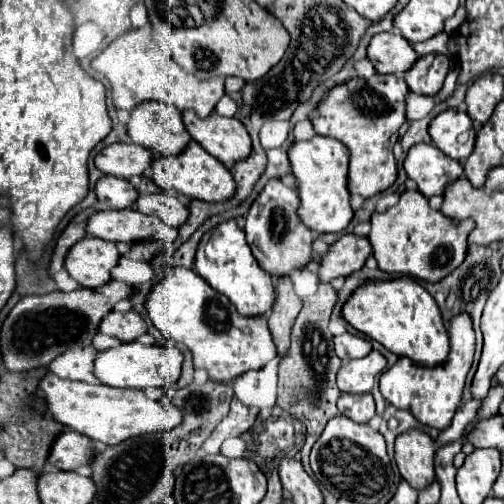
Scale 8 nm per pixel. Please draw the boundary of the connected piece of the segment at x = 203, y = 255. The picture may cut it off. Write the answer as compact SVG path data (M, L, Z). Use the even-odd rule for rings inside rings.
M235 220L219 224L201 238L195 256L195 270L213 290L227 296L241 316L267 316L275 304L277 294L271 276L261 272L261 266L253 260L251 248L245 242L245 232L235 224Z

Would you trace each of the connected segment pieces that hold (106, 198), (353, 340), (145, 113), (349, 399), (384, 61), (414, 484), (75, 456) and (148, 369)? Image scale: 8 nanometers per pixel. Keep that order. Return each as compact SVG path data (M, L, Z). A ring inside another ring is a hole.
M103 176L97 186L95 186L97 198L103 206L111 210L123 210L131 208L133 202L139 198L137 188L125 180L125 178L115 178L115 176Z
M347 332L343 336L335 336L335 352L343 362L357 360L371 352L371 342L363 336L355 336Z
M145 102L145 104L139 104L137 108L133 108L127 130L129 130L129 138L133 144L145 146L149 150L157 150L155 152L157 156L167 156L167 158L179 156L191 140L189 132L185 130L185 124L181 120L181 112L175 114L175 110L171 106L161 104L161 102Z
M341 394L337 406L343 416L347 416L359 424L367 424L375 416L375 402L373 402L371 394L363 394L363 396Z
M399 32L375 34L367 48L367 56L379 74L407 72L419 58L413 44Z
M405 432L405 436L399 436L395 442L395 460L399 466L399 472L403 480L415 490L425 490L435 480L433 470L433 452L435 444L433 440L421 432Z
M65 430L53 444L51 454L49 454L49 464L59 468L59 470L75 470L79 466L89 466L93 456L97 452L93 450L91 438L77 434L73 430Z
M141 342L121 344L99 352L95 358L95 376L113 388L149 388L149 386L175 386L181 376L183 352L173 346L143 346Z

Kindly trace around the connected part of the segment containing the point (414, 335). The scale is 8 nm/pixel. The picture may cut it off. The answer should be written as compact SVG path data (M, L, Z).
M413 278L369 282L353 292L343 306L343 318L361 334L377 340L401 358L413 358L417 366L439 366L449 356L449 334L435 300Z

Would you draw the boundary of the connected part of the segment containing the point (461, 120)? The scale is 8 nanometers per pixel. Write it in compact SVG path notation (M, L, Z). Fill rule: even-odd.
M445 110L441 112L429 126L429 134L433 144L455 160L467 160L475 146L475 128L473 120L461 110Z

